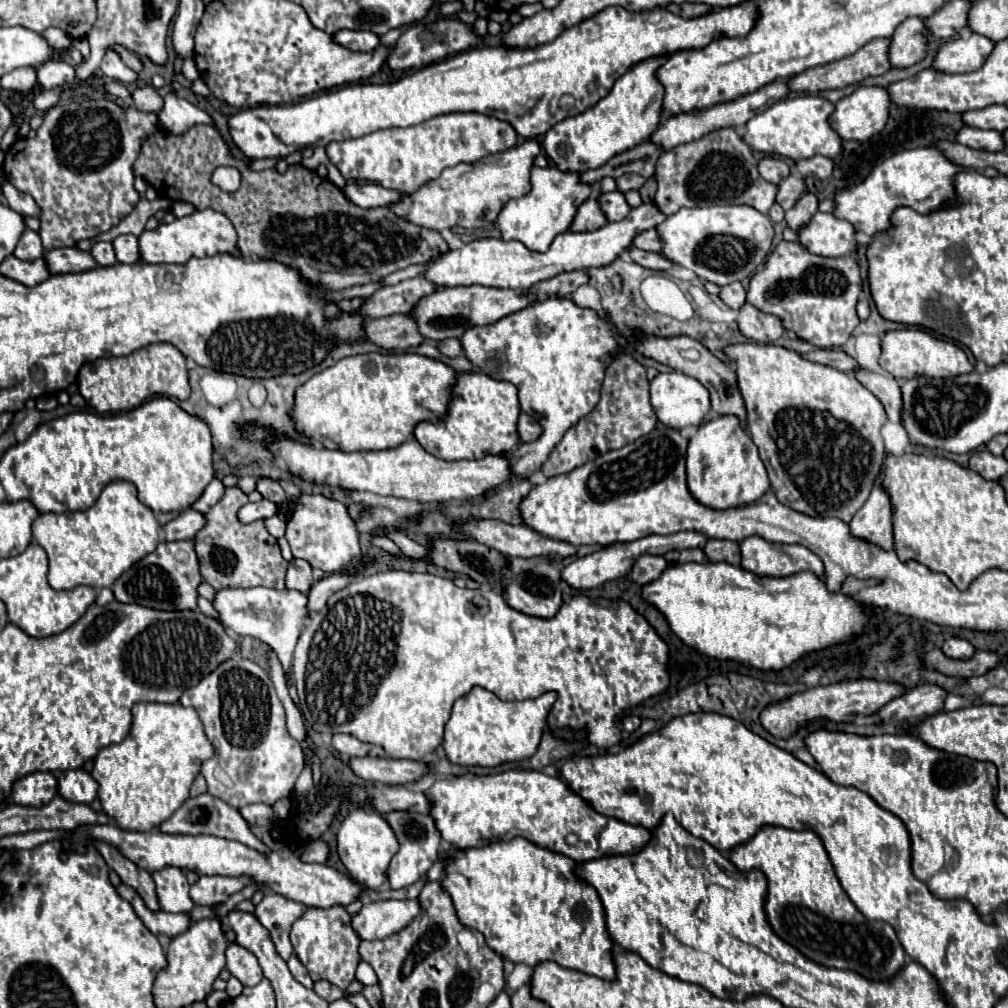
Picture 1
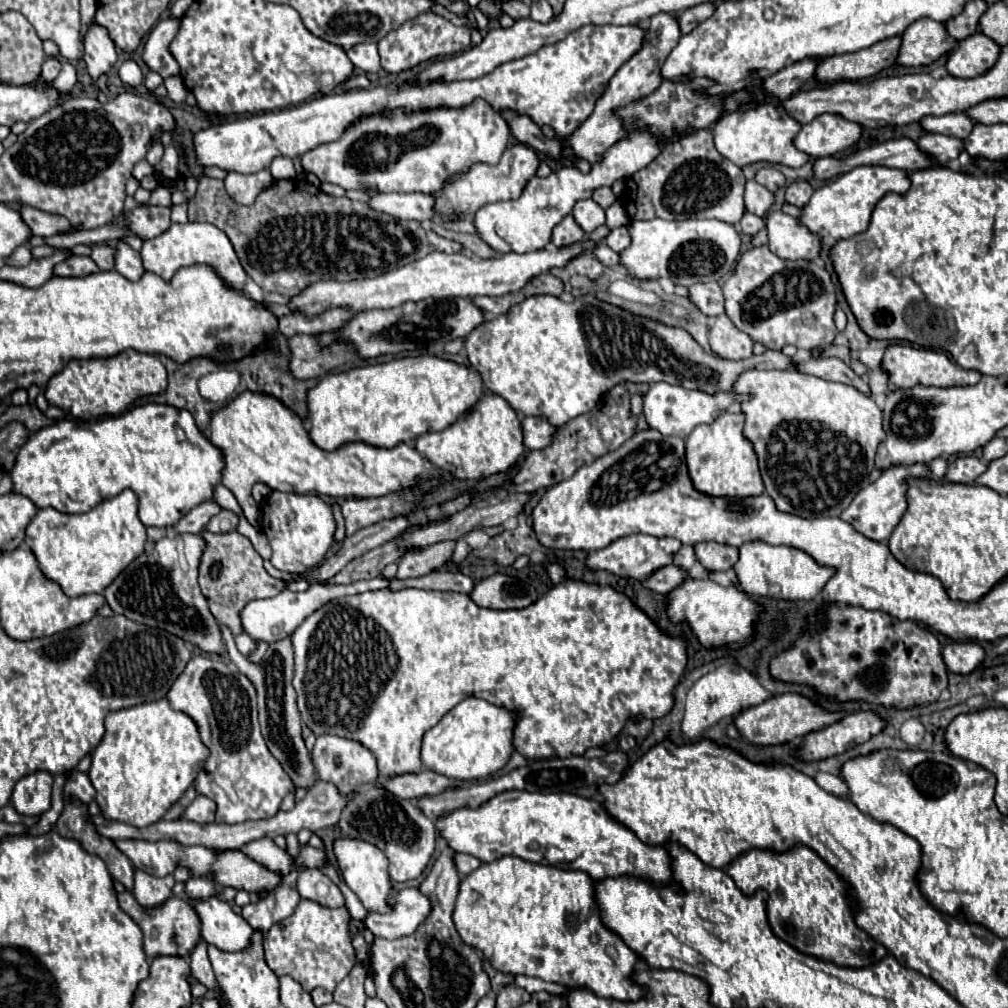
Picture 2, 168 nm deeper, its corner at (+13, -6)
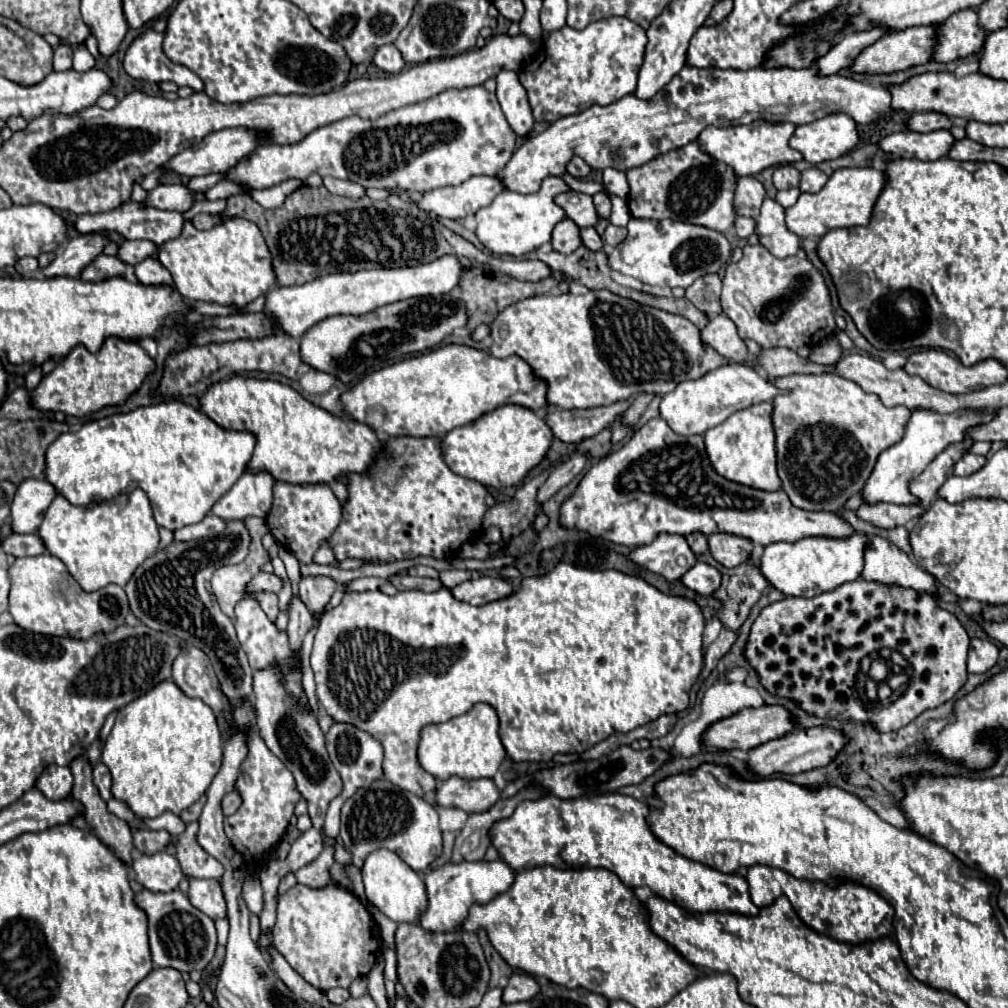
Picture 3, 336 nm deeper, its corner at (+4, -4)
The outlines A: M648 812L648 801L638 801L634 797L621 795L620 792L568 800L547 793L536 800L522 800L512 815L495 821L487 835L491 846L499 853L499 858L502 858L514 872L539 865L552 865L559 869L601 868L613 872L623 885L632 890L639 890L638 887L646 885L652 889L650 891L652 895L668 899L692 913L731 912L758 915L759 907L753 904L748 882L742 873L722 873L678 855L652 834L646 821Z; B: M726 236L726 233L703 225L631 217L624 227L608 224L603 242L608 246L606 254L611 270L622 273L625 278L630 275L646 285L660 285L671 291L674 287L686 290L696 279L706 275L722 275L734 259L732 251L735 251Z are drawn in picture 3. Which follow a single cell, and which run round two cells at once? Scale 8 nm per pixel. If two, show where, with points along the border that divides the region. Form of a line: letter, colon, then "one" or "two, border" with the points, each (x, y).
A: one
B: two, border (627, 226), (626, 236), (615, 246), (608, 248)

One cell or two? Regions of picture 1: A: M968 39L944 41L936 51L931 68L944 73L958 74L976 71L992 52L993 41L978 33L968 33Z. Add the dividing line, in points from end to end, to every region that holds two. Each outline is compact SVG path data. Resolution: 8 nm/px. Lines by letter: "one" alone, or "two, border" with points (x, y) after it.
A: one

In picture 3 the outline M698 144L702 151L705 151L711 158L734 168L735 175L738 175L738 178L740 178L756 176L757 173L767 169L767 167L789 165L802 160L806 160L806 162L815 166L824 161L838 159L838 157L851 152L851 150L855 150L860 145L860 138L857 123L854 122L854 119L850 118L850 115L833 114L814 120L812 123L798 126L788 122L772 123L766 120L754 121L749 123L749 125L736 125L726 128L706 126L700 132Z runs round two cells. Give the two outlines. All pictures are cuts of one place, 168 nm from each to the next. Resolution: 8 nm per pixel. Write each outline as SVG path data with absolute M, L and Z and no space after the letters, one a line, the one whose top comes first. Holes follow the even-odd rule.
M833 114L796 126L789 144L815 166L855 150L860 138L857 123L850 115Z
M759 120L749 125L736 125L733 127L706 126L698 137L699 147L711 158L726 163L734 168L738 178L756 176L767 167L789 165L802 161L802 155L790 147L790 138L796 131L796 125L788 122L772 123Z

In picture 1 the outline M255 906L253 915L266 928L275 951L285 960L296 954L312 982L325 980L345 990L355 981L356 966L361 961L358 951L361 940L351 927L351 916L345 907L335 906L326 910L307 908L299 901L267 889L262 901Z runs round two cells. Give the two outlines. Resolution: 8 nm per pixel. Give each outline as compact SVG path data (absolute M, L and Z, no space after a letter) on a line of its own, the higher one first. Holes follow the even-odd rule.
M265 889L262 901L255 905L253 915L262 927L266 928L275 951L282 959L289 959L293 954L290 932L292 925L306 912L299 901L288 899L284 895Z
M335 906L326 910L316 907L306 908L306 912L292 925L290 942L292 942L293 954L296 954L302 965L306 967L312 982L325 980L345 990L355 981L356 966L361 961L358 951L361 940L351 927L351 916L345 907Z

